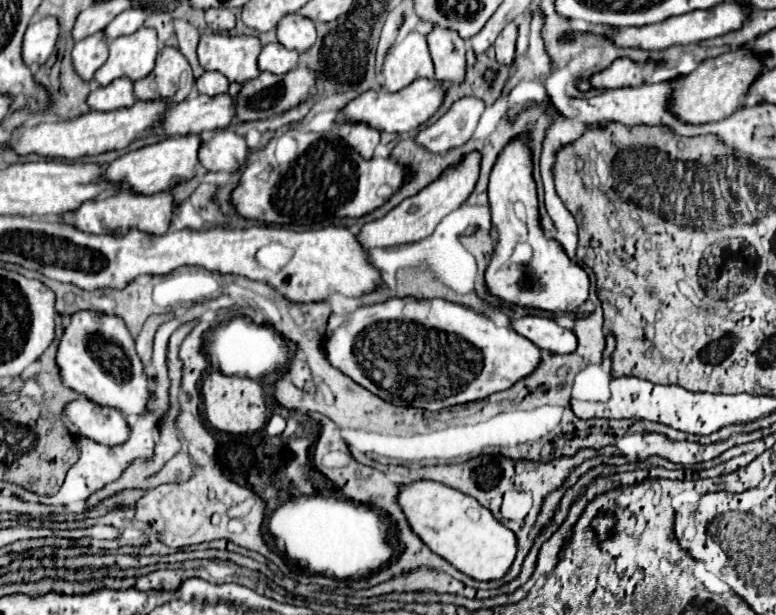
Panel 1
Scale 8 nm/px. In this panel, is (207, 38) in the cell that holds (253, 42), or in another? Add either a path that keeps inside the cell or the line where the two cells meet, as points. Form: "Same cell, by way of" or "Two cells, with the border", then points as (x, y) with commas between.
Same cell, by way of (211, 40)

